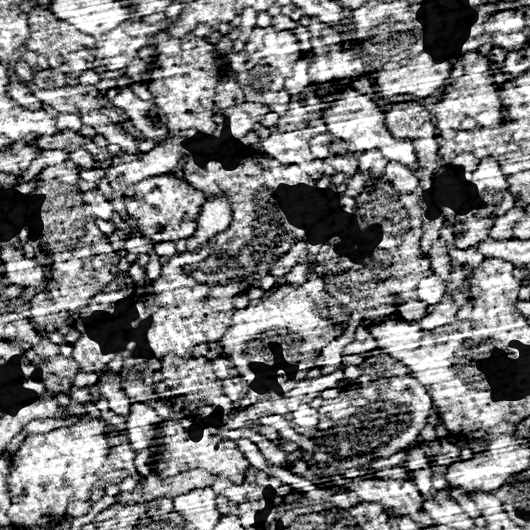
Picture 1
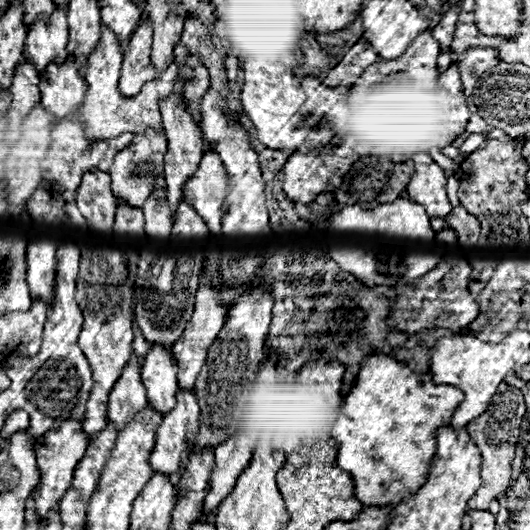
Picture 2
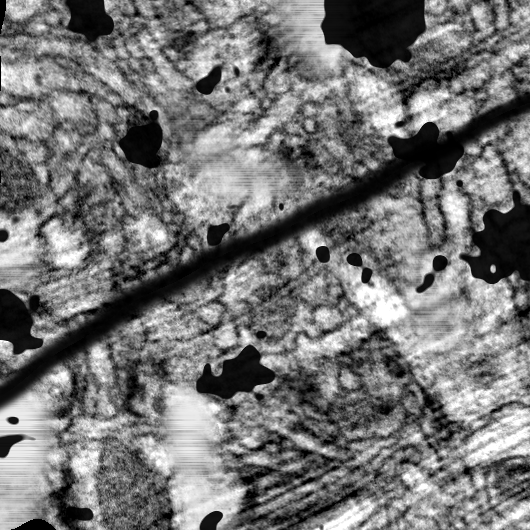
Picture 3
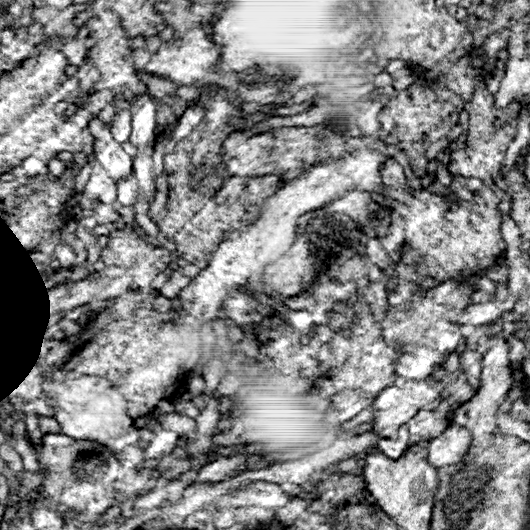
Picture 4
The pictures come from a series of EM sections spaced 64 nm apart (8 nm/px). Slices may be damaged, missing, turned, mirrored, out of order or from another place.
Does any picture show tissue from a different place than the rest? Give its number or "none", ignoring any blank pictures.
2

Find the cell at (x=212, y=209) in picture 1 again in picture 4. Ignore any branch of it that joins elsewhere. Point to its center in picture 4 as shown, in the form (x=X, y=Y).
(x=368, y=115)

